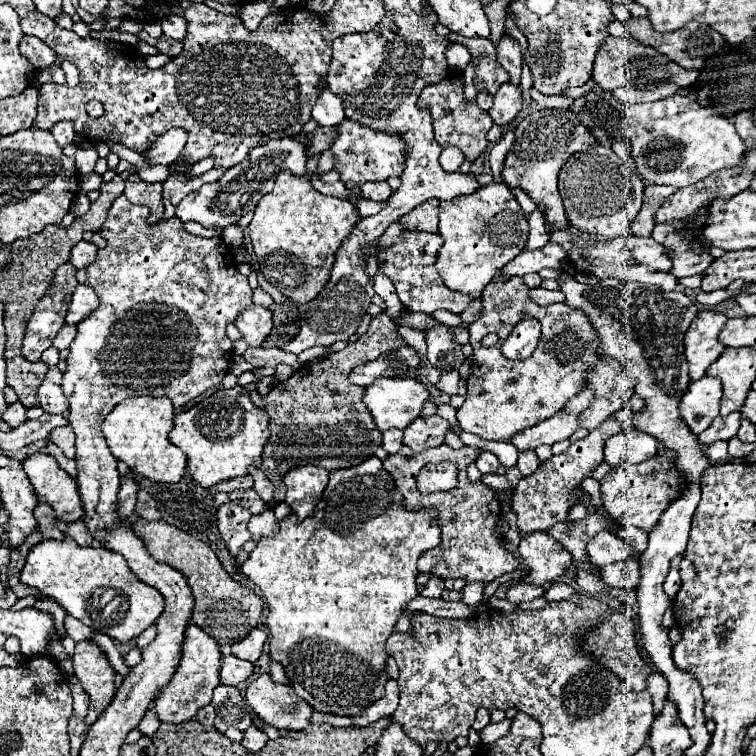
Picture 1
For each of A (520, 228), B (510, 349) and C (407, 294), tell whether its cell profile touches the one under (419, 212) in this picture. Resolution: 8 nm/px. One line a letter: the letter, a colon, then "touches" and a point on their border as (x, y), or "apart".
A: touches (438, 216)
B: apart
C: touches (420, 230)

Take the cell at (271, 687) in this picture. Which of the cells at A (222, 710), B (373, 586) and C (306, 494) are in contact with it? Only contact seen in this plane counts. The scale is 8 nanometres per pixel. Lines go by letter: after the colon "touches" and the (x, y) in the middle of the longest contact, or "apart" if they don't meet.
A: touches (246, 701)
B: touches (301, 696)
C: apart

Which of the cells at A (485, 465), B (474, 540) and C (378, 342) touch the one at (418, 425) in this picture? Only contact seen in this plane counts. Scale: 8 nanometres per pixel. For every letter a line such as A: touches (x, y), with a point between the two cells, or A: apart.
A: apart
B: touches (427, 448)
C: apart

